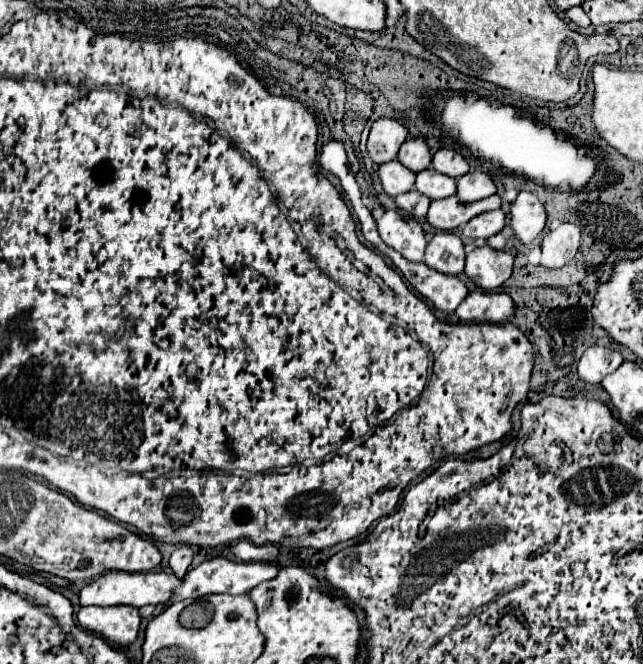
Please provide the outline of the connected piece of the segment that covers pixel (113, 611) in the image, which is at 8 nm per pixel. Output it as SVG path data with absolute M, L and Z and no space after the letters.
M82 607L78 611L80 627L120 645L136 641L140 621L142 619L136 607Z

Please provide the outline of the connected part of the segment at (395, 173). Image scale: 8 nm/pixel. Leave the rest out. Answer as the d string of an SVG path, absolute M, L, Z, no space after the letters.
M394 159L390 163L382 163L380 165L380 181L382 181L384 191L390 197L396 197L396 195L406 193L406 191L410 191L414 187L416 173L412 173L398 159Z

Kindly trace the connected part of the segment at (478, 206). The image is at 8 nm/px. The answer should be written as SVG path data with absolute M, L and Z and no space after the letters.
M454 195L454 197L448 197L448 199L432 201L426 219L436 229L452 231L452 229L464 225L466 221L470 221L472 217L476 217L480 213L500 209L500 203L502 201L500 201L498 195L492 195L492 197L476 201L476 203L464 203Z

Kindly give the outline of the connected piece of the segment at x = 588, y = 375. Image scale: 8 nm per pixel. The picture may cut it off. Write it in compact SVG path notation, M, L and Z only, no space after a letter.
M588 347L578 363L578 375L586 383L600 383L606 375L616 371L622 361L622 355L614 349Z

